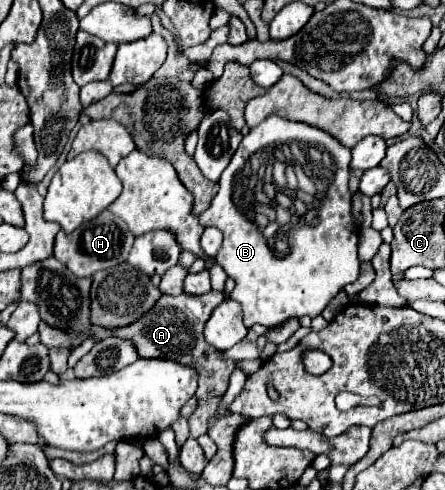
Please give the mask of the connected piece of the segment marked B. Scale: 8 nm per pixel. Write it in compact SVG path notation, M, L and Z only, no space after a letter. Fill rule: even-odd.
M274 115L274 117L264 119L258 127L250 129L248 135L244 135L244 139L242 139L238 151L234 153L230 165L224 169L224 173L222 173L222 177L220 177L220 181L218 181L220 189L218 189L216 197L212 199L210 207L208 207L204 213L198 215L198 221L200 221L200 225L204 225L204 227L212 225L212 227L218 227L218 229L224 233L224 243L222 243L218 255L216 255L216 261L224 267L226 275L236 281L236 287L234 287L234 291L230 293L230 297L234 297L234 301L238 301L238 303L242 305L244 325L246 325L246 327L252 327L254 323L260 323L260 325L266 325L266 327L274 327L274 325L280 325L282 321L286 321L286 319L290 319L290 317L304 317L304 315L316 317L316 315L320 315L320 313L324 311L324 307L330 303L330 299L332 299L344 285L348 285L348 283L352 283L354 279L358 279L358 269L360 269L360 261L358 261L358 227L356 227L356 223L354 223L354 219L352 219L352 215L350 215L350 199L352 199L352 195L350 195L350 191L348 191L348 177L350 177L350 167L348 167L348 165L350 165L350 149L346 149L344 145L340 145L340 143L338 143L334 137L330 137L326 131L316 129L316 127L312 127L312 125L306 125L306 123L288 121L288 119L282 119L282 117L276 117L276 115ZM286 143L298 143L298 145L302 147L302 153L306 155L306 161L308 161L308 167L310 167L310 177L312 177L312 181L316 183L316 195L314 195L314 201L312 201L310 211L306 213L306 217L302 217L302 219L296 223L296 227L288 233L288 251L286 251L282 257L276 257L274 251L272 251L270 247L266 247L266 237L262 235L262 229L256 225L256 211L258 211L262 205L266 205L266 211L268 211L268 203L276 203L276 199L274 199L274 197L276 197L276 191L274 191L274 185L272 185L274 149L276 149L276 147L282 147L282 145L286 145Z

